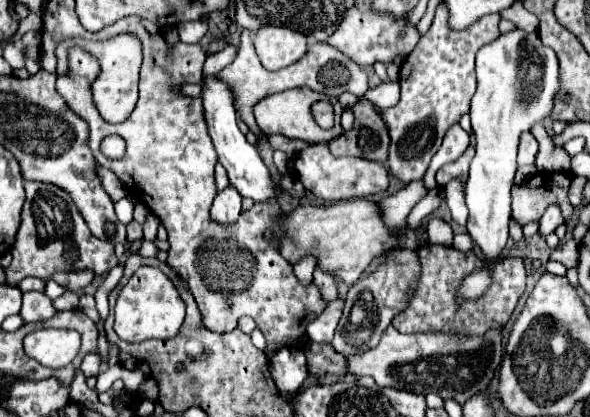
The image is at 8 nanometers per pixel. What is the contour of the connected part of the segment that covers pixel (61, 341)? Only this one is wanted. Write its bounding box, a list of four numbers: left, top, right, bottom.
[24,328,80,368]

